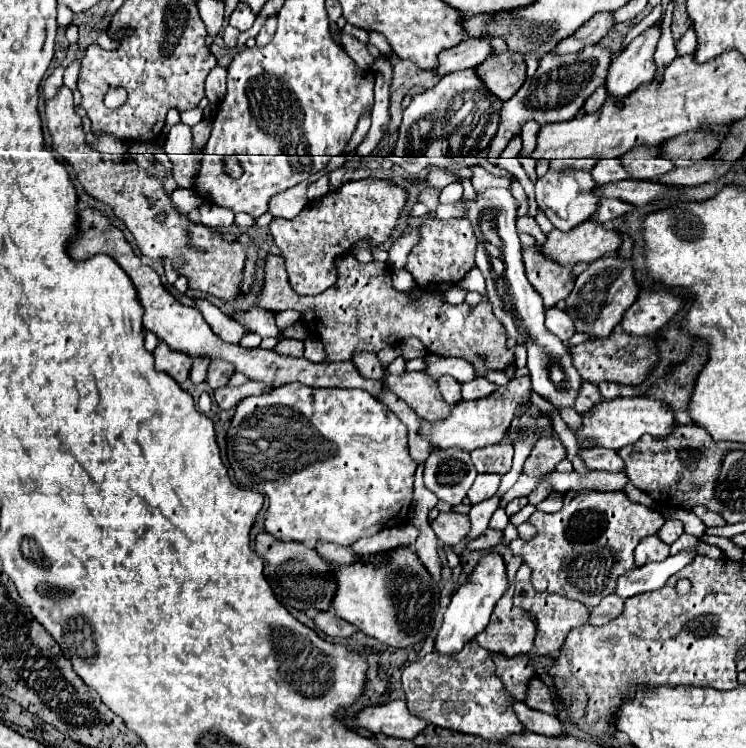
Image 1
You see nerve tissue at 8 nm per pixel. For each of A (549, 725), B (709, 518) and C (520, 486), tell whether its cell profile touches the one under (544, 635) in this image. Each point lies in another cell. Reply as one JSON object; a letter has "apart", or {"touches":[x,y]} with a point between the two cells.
{"A":"apart","B":"apart","C":"apart"}

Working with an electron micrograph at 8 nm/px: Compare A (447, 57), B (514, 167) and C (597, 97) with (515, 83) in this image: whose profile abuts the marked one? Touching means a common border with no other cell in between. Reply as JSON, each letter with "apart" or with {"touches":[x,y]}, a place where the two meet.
{"A":{"touches":[489,57]},"B":"apart","C":"apart"}

